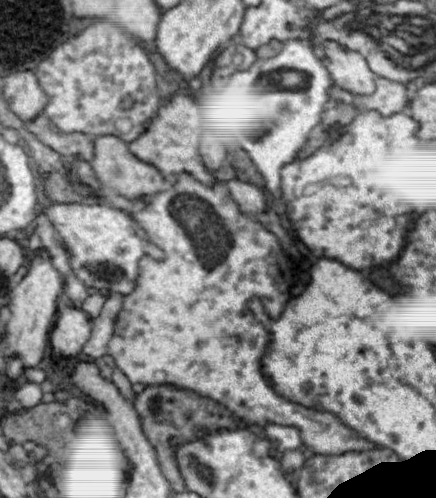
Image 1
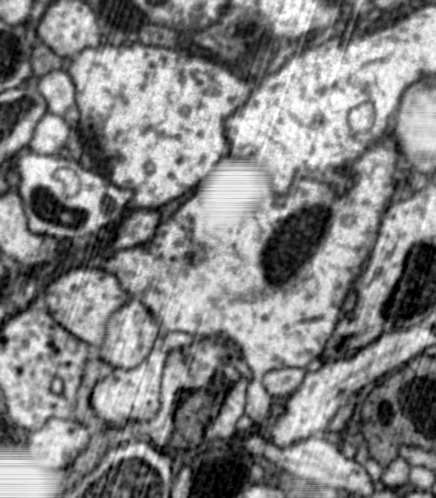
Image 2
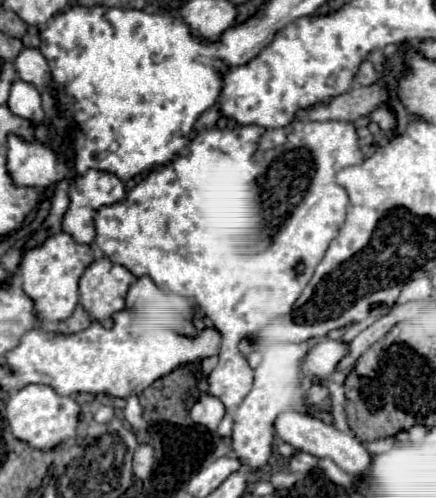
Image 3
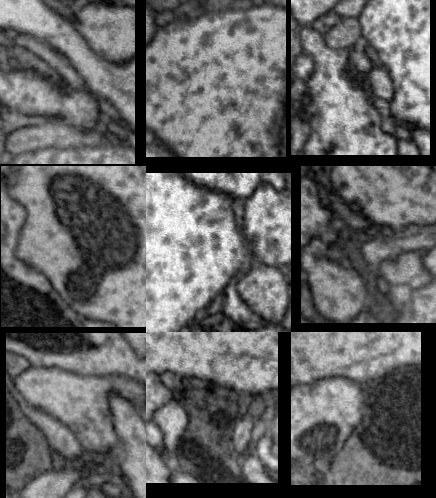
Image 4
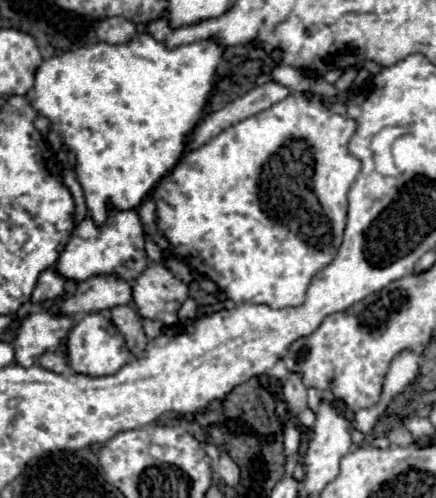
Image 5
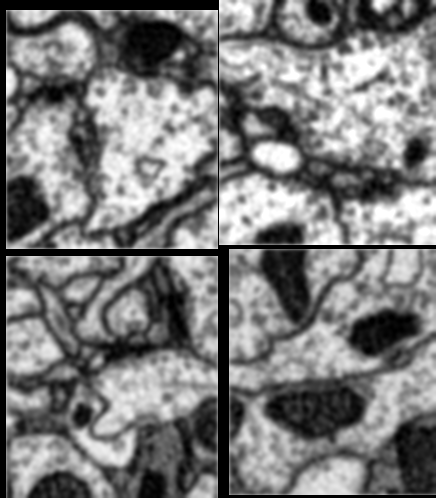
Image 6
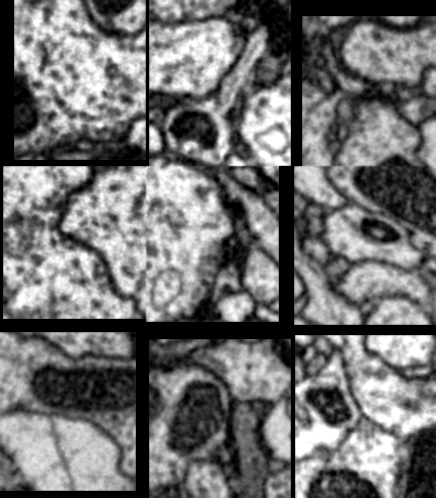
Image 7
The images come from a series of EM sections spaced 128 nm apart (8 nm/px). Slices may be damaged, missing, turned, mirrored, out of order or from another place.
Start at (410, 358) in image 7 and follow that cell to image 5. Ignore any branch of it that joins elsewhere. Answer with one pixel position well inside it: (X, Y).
(95, 347)

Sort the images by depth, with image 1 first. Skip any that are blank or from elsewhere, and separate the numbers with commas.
1, 2, 3, 4, 5, 6, 7

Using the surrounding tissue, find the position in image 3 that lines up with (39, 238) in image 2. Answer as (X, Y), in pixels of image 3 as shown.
(14, 204)

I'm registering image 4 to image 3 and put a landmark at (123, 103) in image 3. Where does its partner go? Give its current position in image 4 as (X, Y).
(225, 106)

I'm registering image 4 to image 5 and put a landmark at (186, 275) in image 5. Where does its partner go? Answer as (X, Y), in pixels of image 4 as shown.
(225, 280)

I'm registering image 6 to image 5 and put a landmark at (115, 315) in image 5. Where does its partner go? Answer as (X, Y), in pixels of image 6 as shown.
(75, 318)

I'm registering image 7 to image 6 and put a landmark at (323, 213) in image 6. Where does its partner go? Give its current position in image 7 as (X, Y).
(90, 182)

